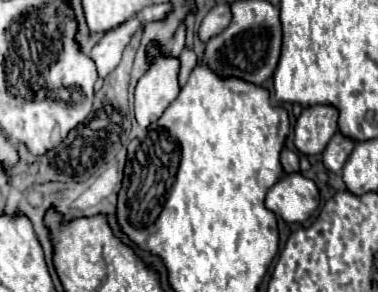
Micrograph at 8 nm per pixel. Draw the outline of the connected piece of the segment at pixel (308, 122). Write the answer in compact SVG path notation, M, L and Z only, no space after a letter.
M334 105L304 107L294 127L294 145L304 155L318 155L338 131L338 109Z

